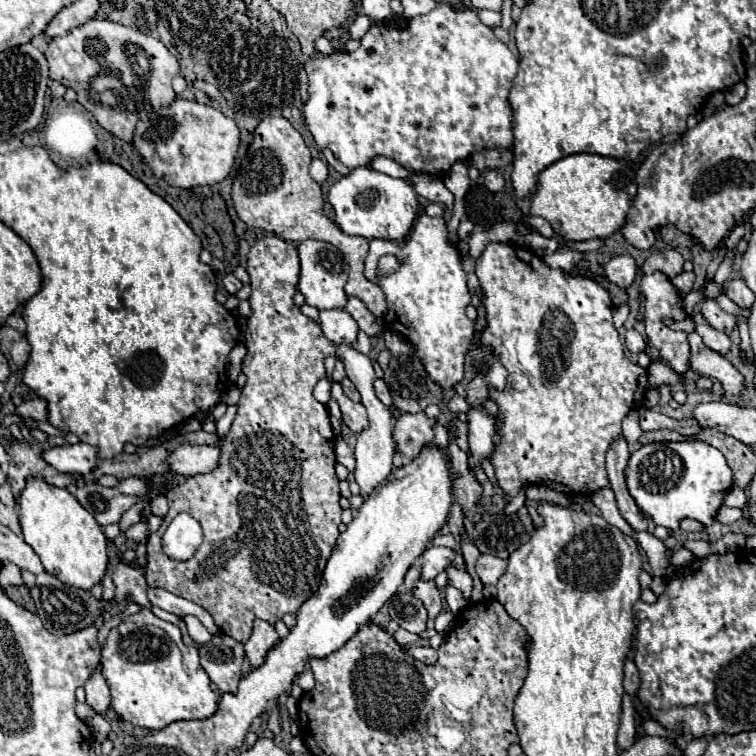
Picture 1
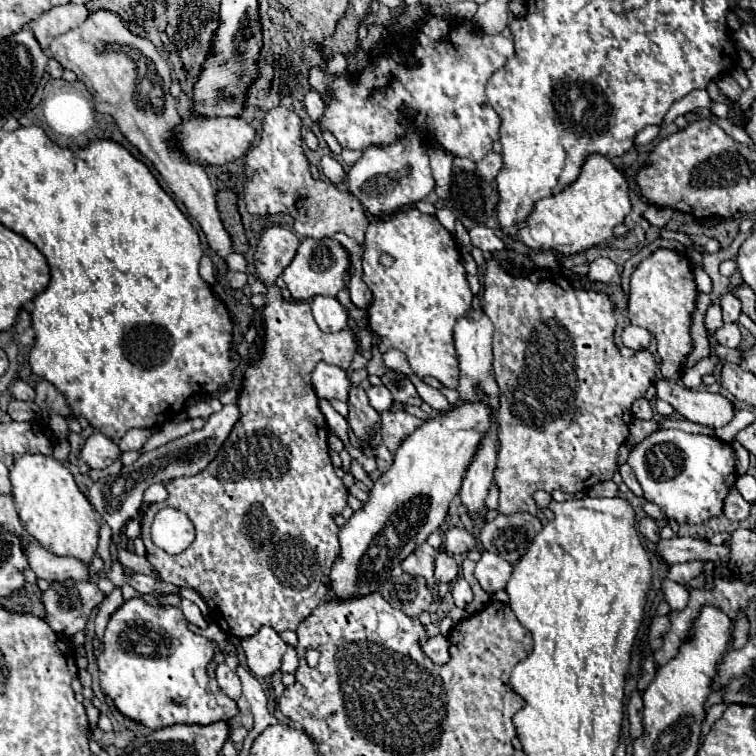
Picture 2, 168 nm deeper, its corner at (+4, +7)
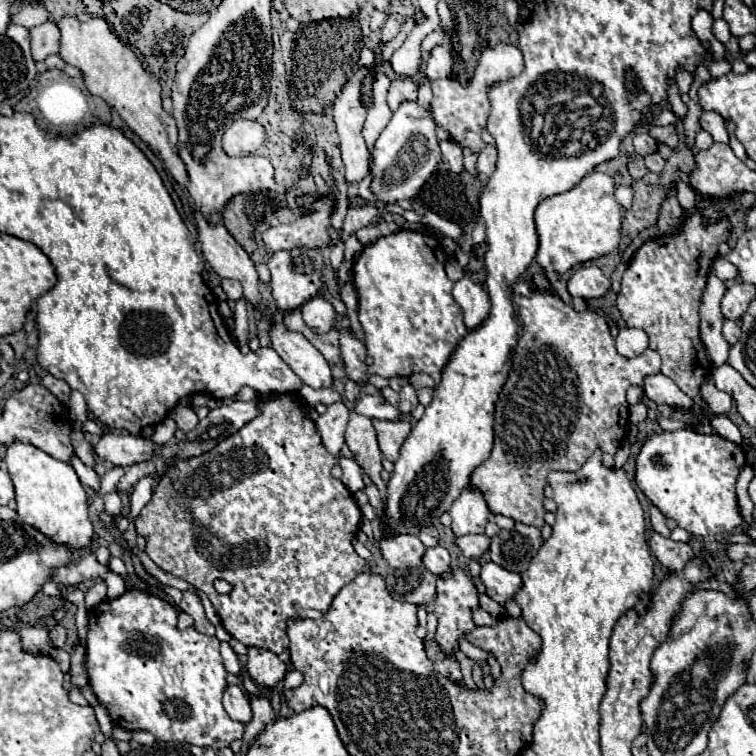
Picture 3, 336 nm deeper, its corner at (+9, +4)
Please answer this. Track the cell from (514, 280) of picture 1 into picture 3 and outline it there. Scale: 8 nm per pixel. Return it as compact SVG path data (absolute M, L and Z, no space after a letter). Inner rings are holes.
M534 292L532 298L526 298L526 296L518 296L516 298L516 308L518 308L518 314L520 314L520 320L524 324L524 330L522 330L522 338L518 342L518 348L516 348L516 356L512 358L512 372L502 388L502 394L496 402L496 424L494 424L494 448L492 448L492 454L488 460L484 460L470 476L470 488L480 492L488 504L488 510L492 514L502 514L502 516L510 516L514 518L516 522L522 522L522 524L530 524L530 526L536 526L536 528L542 528L544 526L544 486L548 484L546 482L546 476L548 472L552 470L562 470L562 472L576 472L580 470L580 466L592 456L592 452L596 448L602 448L602 458L604 458L604 464L606 466L612 466L614 464L614 454L618 450L618 446L624 442L624 436L626 436L626 430L628 430L628 402L626 402L626 390L628 386L636 384L636 386L642 386L642 380L648 376L648 374L656 374L660 372L660 356L654 352L654 350L646 350L644 354L636 356L636 358L624 358L616 352L614 348L614 338L610 336L610 328L606 324L606 320L596 314L596 312L576 312L572 306L564 304L556 294L550 294L550 292Z

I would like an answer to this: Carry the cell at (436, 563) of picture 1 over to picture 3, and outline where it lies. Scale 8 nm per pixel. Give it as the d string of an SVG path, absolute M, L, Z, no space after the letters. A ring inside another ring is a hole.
M468 534L462 538L456 538L456 546L460 552L468 558L478 558L490 548L490 538L486 534Z

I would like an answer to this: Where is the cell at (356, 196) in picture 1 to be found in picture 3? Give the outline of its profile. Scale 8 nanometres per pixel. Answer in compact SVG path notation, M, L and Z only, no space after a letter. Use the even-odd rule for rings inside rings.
M404 100L392 120L376 140L374 150L374 182L372 190L382 204L394 204L396 200L410 200L418 194L422 184L440 166L442 152L438 144L438 122L430 108L420 106L416 100Z

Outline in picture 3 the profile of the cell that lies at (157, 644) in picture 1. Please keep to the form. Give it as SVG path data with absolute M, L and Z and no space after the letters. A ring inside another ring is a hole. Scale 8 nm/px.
M126 590L122 596L114 600L102 600L98 606L90 608L84 662L88 670L88 684L116 726L130 732L148 730L160 742L178 740L220 750L244 734L244 724L234 722L222 706L222 694L228 686L228 672L222 664L220 640L194 628L180 632L176 622L178 612L168 600L142 590Z

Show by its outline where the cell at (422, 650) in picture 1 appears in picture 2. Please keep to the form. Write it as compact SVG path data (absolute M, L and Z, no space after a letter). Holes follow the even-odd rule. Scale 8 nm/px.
M437 635L437 637L429 637L421 643L421 649L423 653L435 661L437 665L443 665L449 661L449 651L447 651L447 639L443 635Z

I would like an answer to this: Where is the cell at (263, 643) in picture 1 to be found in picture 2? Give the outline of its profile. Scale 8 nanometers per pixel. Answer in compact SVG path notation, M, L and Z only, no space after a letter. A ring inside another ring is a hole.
M263 625L253 637L243 639L241 647L247 655L249 669L257 677L265 677L279 671L281 657L287 649L287 643L269 625Z

